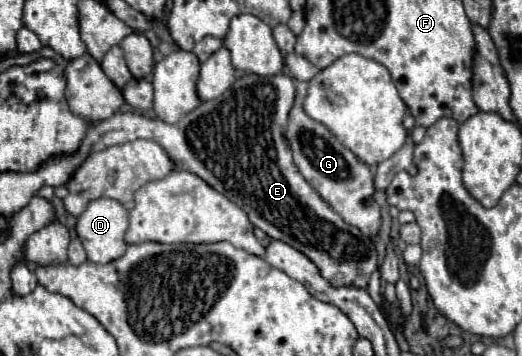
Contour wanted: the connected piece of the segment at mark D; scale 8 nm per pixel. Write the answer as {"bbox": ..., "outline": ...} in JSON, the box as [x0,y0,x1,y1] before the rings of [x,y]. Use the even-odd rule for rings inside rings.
{"bbox":[76,198,128,264],"outline":[[[110,198],[92,200],[88,208],[80,214],[78,224],[76,224],[76,232],[86,248],[88,260],[96,264],[108,264],[112,260],[118,260],[126,252],[128,248],[128,244],[124,242],[126,230],[128,230],[128,210],[120,202],[110,200]]]}

